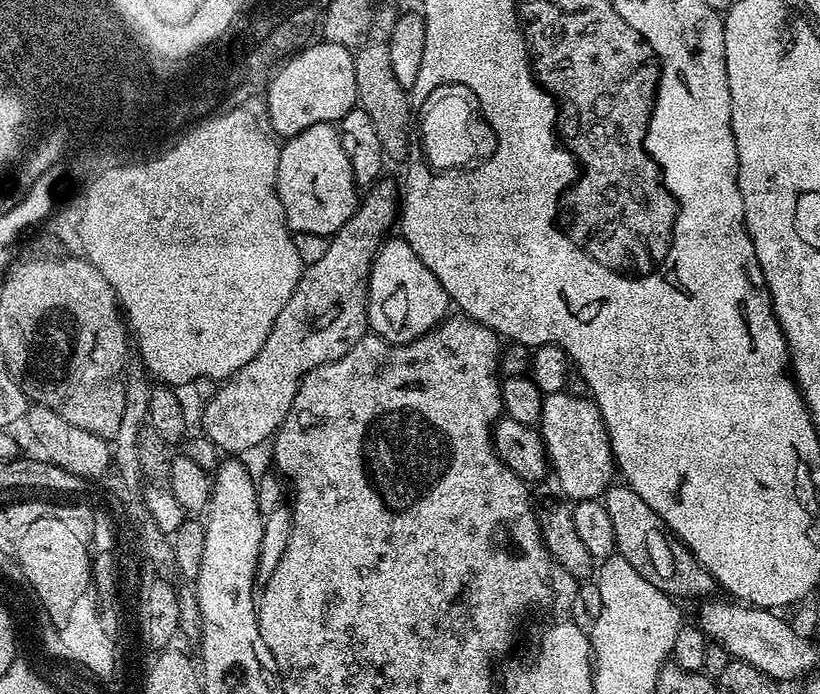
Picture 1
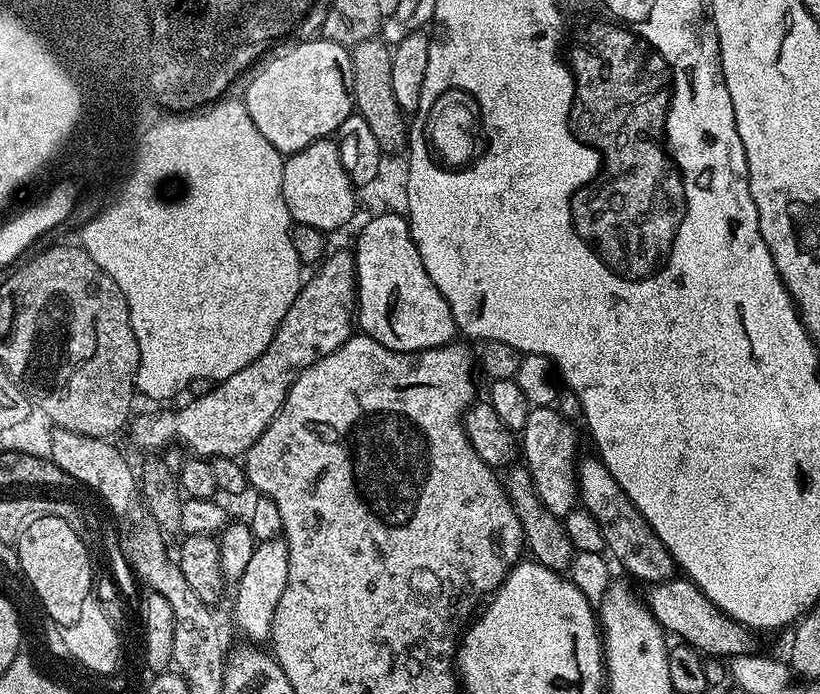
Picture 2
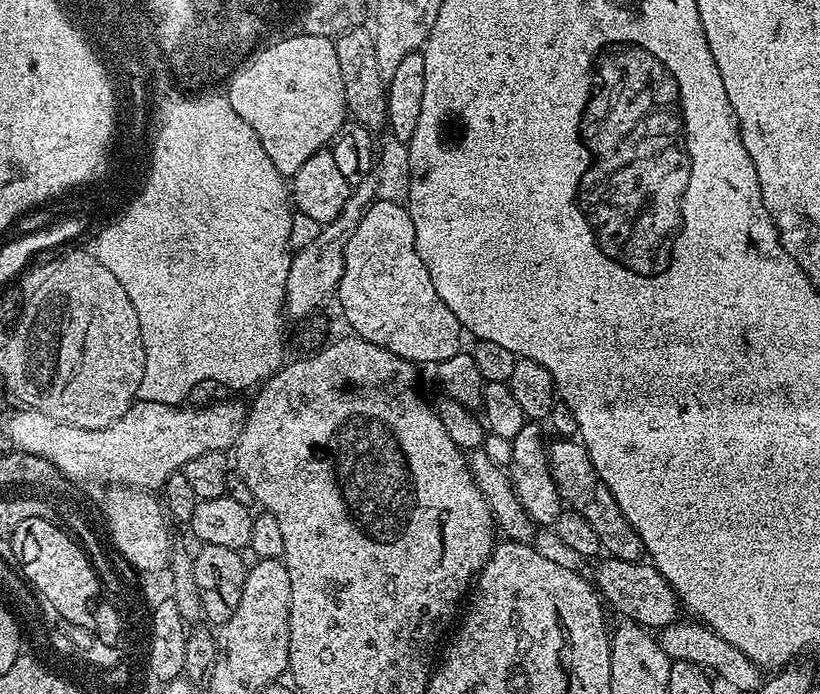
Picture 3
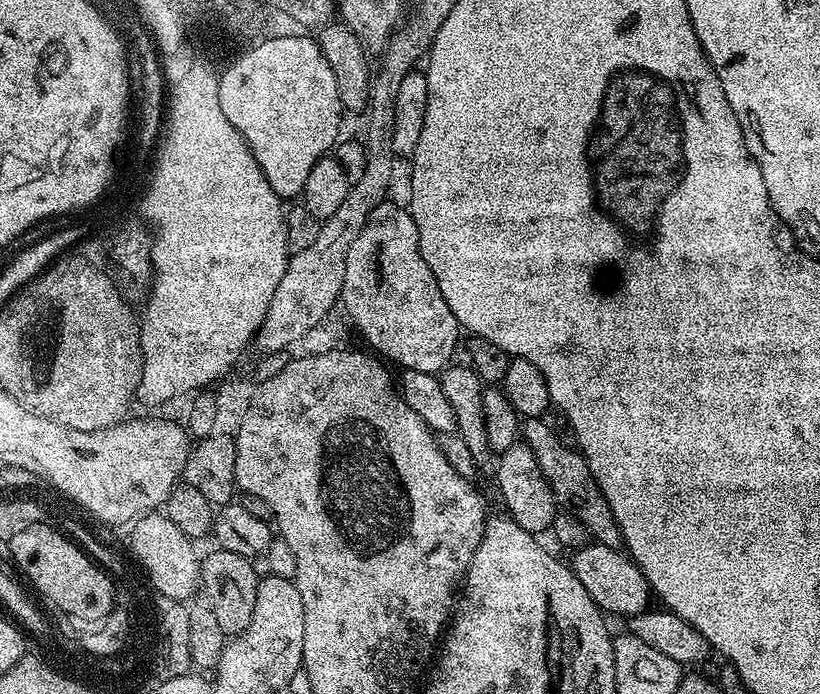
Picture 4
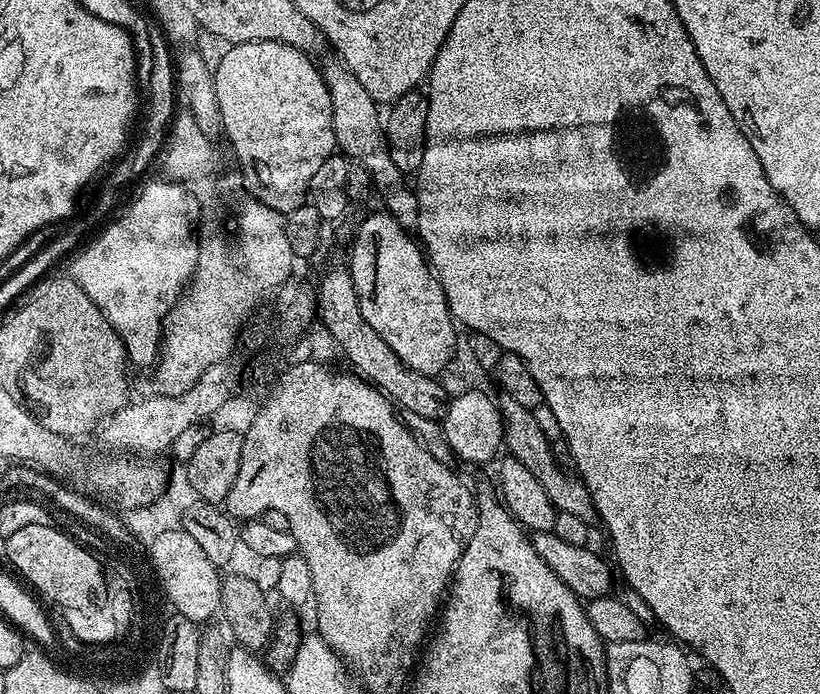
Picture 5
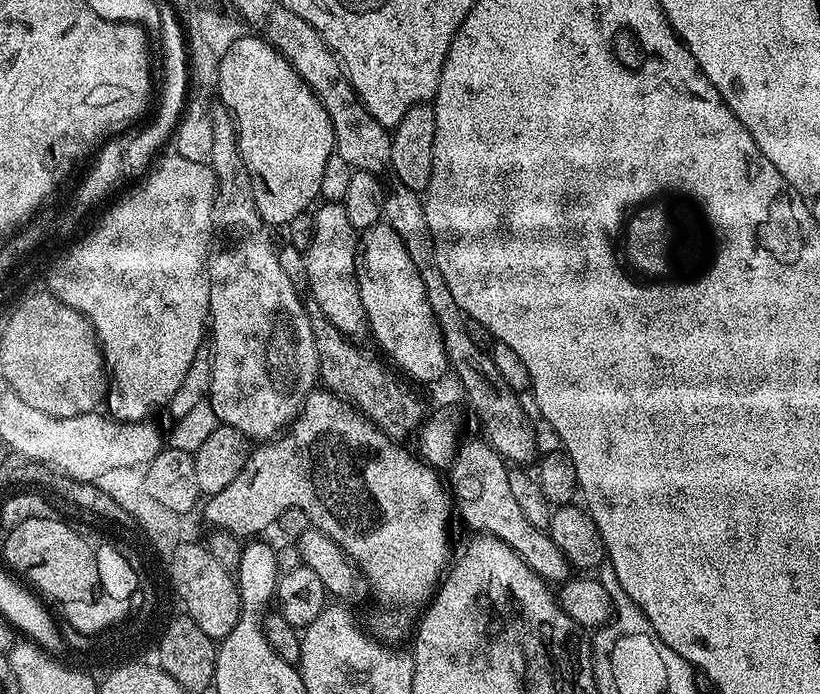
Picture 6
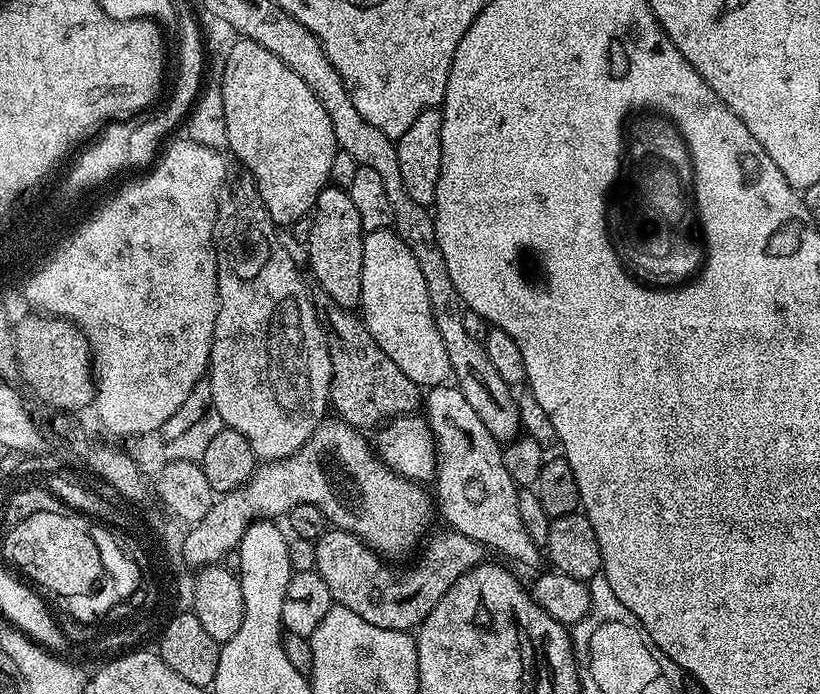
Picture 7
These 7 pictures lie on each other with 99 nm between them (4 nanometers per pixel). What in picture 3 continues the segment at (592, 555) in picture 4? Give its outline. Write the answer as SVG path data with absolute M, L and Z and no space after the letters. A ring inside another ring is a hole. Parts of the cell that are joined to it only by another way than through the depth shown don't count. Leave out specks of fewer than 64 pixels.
M611 558L601 559L600 562L596 568L594 587L611 611L613 608L614 611L624 615L621 617L625 621L635 622L649 630L659 630L676 623L682 612L680 597L672 589L670 582L666 582L666 578L655 564Z

